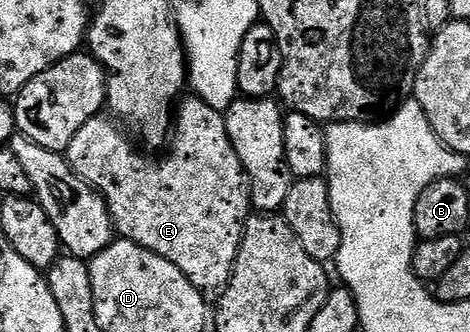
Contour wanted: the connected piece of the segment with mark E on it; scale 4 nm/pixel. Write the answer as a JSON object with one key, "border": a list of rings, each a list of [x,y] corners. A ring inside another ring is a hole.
{"border":[[[185,96],[174,113],[176,142],[161,161],[151,161],[135,153],[131,143],[116,130],[115,124],[115,120],[104,115],[91,117],[82,123],[66,150],[68,166],[104,196],[116,232],[123,240],[138,243],[138,247],[146,247],[146,251],[154,251],[154,255],[162,255],[162,259],[174,263],[174,267],[194,283],[205,301],[219,301],[232,278],[244,225],[253,212],[250,179],[246,167],[242,167],[242,159],[238,159],[238,151],[234,151],[230,143],[223,112],[210,107],[210,103],[198,96]]]}

